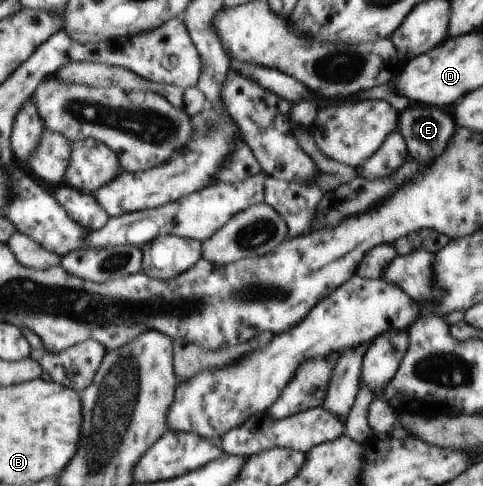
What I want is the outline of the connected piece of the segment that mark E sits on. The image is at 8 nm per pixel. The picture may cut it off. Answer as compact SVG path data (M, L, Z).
M408 106L399 119L399 131L407 135L413 159L427 159L431 151L443 151L455 133L453 119L435 106Z

